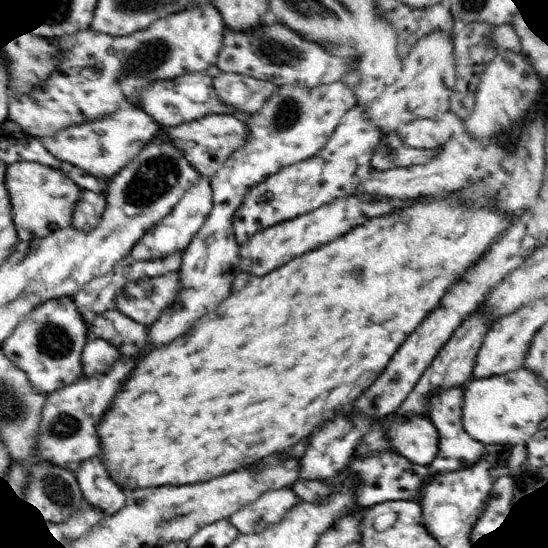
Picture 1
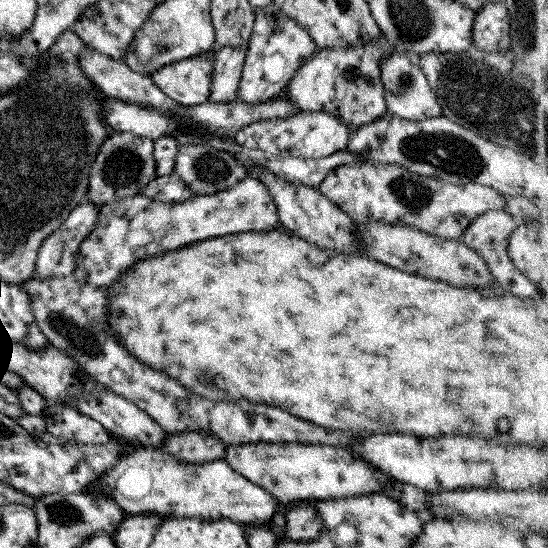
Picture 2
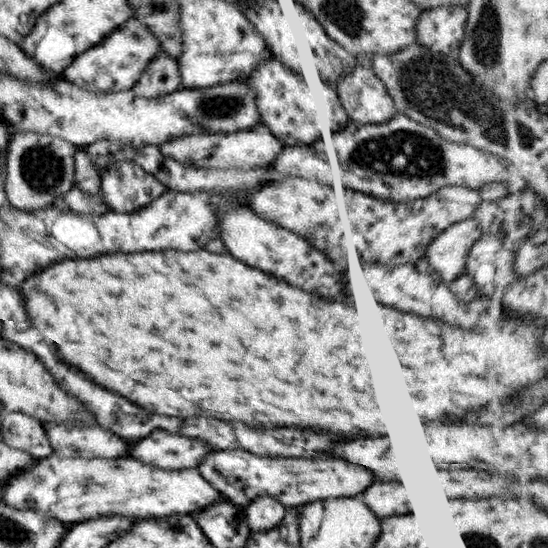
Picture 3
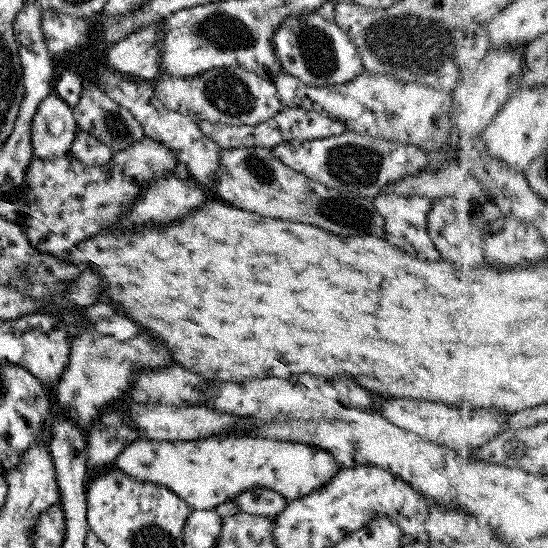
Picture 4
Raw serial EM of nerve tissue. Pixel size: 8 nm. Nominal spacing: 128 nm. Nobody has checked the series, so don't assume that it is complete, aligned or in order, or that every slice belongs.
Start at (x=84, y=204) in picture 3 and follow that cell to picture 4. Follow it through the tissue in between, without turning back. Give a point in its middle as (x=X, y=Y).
(x=87, y=148)

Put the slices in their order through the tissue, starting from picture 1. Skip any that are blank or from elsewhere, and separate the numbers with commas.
1, 3, 2, 4

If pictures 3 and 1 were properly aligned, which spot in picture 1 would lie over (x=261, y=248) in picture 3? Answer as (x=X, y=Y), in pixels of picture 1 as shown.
(x=257, y=251)

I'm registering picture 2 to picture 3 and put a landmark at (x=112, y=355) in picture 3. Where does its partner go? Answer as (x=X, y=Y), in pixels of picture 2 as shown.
(x=168, y=343)

